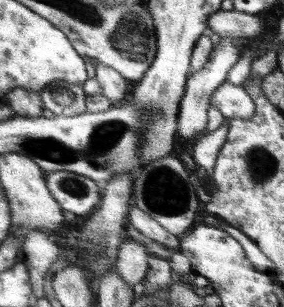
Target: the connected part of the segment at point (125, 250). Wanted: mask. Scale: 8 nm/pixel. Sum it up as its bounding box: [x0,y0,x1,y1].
[114,239,152,287]

